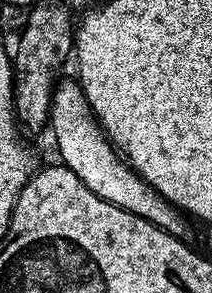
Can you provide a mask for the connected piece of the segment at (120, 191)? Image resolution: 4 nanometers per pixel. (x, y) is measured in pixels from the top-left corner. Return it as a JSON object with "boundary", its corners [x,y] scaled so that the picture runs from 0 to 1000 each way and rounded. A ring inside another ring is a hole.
{"boundary":[[[307,256],[264,280],[255,317],[241,324],[226,416],[231,447],[245,447],[292,536],[283,543],[292,560],[377,604],[429,655],[646,741],[684,741],[684,754],[741,768],[764,788],[792,788],[816,809],[868,823],[906,812],[896,805],[906,751],[849,730],[821,693],[788,689],[788,676],[698,631],[637,587],[637,573],[604,563],[557,522],[420,358],[387,287],[358,266]]]}

